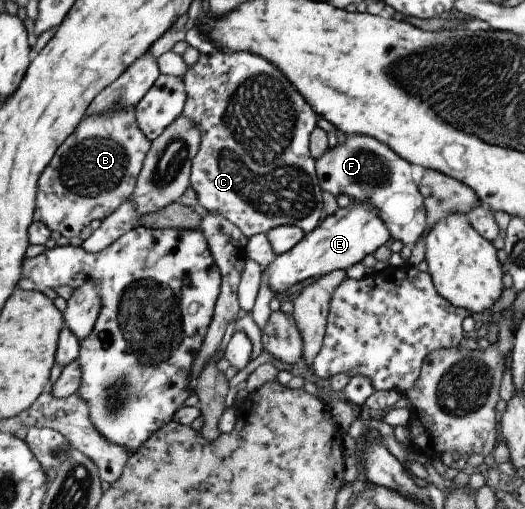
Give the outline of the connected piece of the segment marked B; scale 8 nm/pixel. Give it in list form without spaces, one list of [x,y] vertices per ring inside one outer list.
[[[130,105],[122,111],[84,115],[58,146],[36,183],[34,223],[28,227],[30,245],[50,245],[50,231],[76,237],[92,219],[104,219],[131,196],[151,144],[136,123],[134,109]]]

